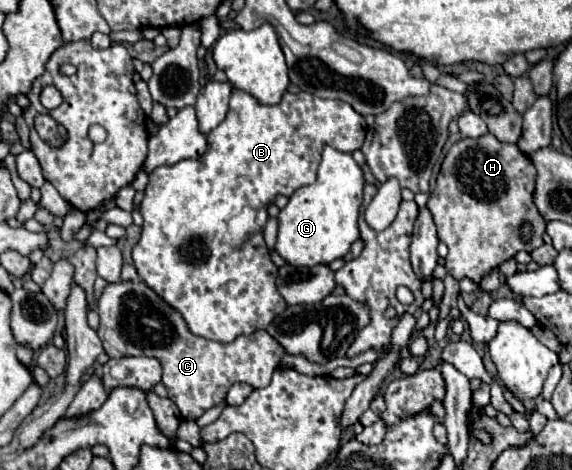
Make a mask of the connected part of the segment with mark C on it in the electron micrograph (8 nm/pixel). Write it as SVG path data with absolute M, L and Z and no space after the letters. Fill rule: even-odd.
M122 280L108 284L100 294L98 314L98 336L106 354L110 358L158 358L164 368L162 384L168 390L168 398L178 406L182 418L186 420L198 420L206 410L222 404L234 382L246 382L252 388L264 388L270 384L272 372L286 356L286 352L278 348L278 340L274 340L266 330L238 336L228 344L194 336L190 328L186 328L182 314L174 312L174 308L170 308L170 304L166 304L166 300L162 300L144 280Z

